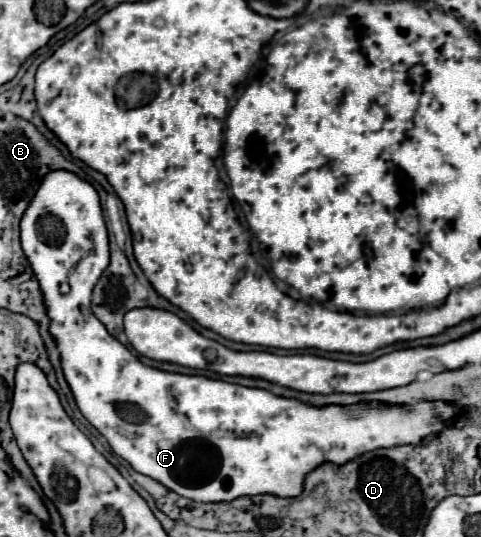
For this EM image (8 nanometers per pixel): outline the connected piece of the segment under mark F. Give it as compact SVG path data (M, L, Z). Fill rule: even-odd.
M56 169L42 179L38 193L20 221L20 241L44 293L52 319L50 333L58 343L62 371L80 413L134 471L152 477L182 497L206 503L234 501L262 493L298 497L298 493L302 493L302 477L322 465L322 461L342 465L342 461L350 461L350 457L358 457L358 453L368 453L370 449L414 445L414 441L422 441L422 437L430 437L430 433L438 433L438 429L446 425L446 421L438 421L438 417L454 417L454 409L450 409L446 401L418 401L418 405L410 405L410 409L394 409L394 405L350 405L350 409L324 405L318 409L298 399L278 397L268 389L244 387L204 375L160 371L140 363L116 337L110 337L90 309L92 289L108 267L108 231L96 189L72 171Z

